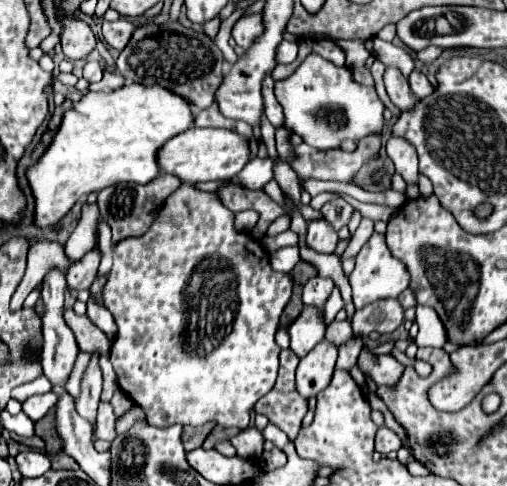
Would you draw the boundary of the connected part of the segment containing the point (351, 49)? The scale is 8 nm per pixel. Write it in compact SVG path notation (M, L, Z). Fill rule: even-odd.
M335 40L334 42L345 50L345 54L347 54L347 68L365 66L367 58L371 56L371 54L365 50L363 40Z

